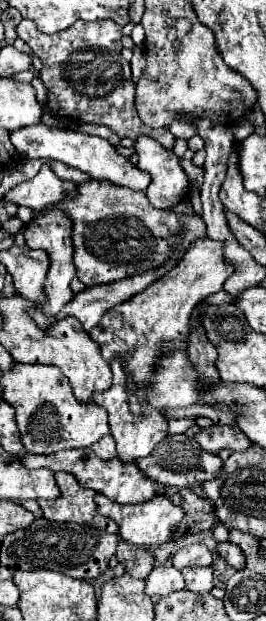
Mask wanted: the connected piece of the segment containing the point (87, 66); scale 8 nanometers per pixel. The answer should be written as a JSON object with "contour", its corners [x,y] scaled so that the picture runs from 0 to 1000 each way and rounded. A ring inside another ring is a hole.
{"contour":[[[86,31],[64,40],[64,56],[139,85],[154,95],[154,121],[169,143],[184,147],[184,176],[229,188],[274,188],[312,198],[365,198],[410,205],[447,221],[515,224],[560,217],[590,224],[620,240],[650,237],[650,214],[635,208],[575,211],[530,198],[508,179],[508,134],[485,101],[455,92],[455,40],[425,34],[289,34],[244,50],[162,56],[139,53],[124,34]]]}

